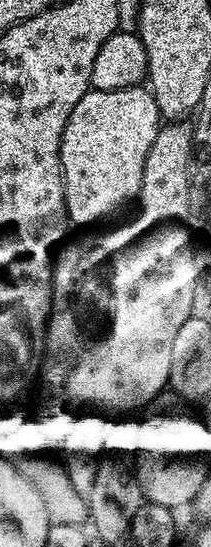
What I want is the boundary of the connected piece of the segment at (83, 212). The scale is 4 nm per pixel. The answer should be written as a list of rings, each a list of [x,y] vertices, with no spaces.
[[[134,85],[117,91],[91,89],[73,107],[69,123],[61,139],[61,167],[63,168],[63,186],[67,200],[67,216],[79,225],[91,225],[102,217],[110,215],[114,209],[122,207],[126,201],[134,202],[139,196],[141,175],[145,171],[145,155],[157,139],[161,128],[159,108],[153,99],[150,88]]]

